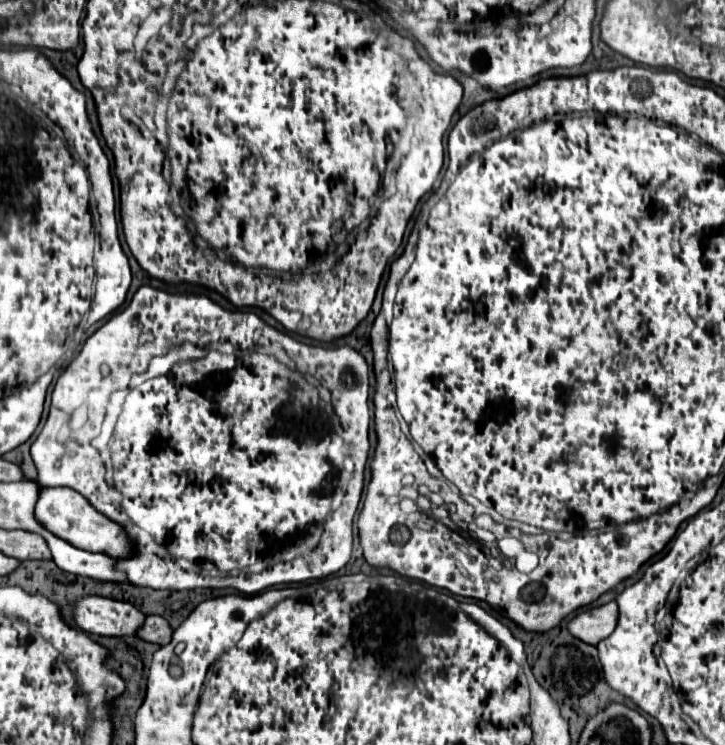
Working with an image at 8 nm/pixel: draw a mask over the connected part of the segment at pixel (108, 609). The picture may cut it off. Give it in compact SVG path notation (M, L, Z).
M103 596L77 598L73 616L81 630L99 636L135 634L145 620L145 614L141 614L133 604Z

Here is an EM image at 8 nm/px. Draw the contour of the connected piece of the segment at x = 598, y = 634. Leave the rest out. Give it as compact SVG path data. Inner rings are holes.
M609 602L585 612L579 612L567 622L567 630L583 640L585 644L597 646L603 638L607 638L617 626L617 604Z

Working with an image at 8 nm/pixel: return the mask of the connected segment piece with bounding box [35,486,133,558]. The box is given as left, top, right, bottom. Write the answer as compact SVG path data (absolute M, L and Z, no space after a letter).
M43 488L39 492L39 500L35 506L35 518L55 536L71 542L73 546L89 552L105 552L115 558L125 558L131 554L131 540L127 538L125 530L99 514L79 492L71 488Z

